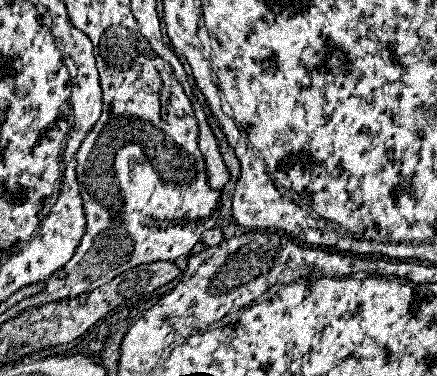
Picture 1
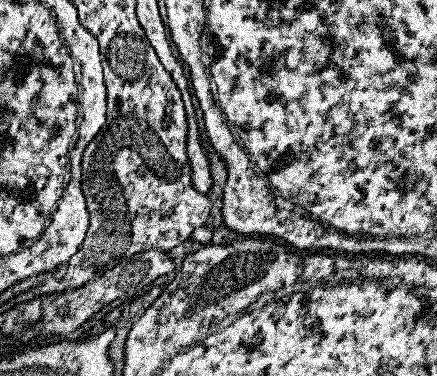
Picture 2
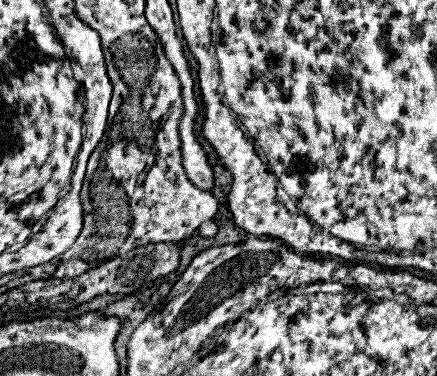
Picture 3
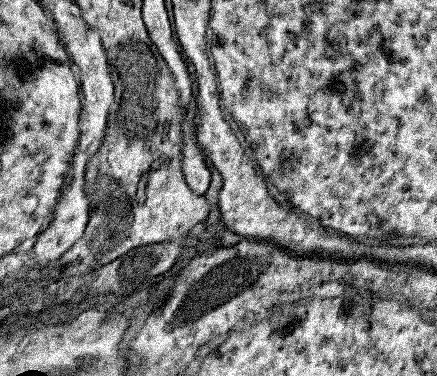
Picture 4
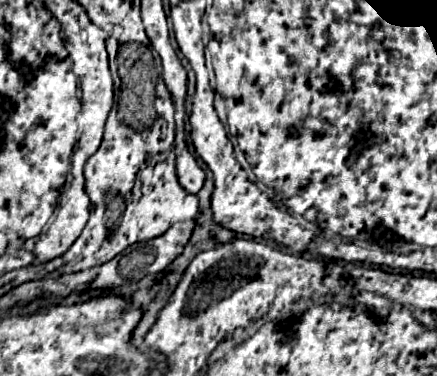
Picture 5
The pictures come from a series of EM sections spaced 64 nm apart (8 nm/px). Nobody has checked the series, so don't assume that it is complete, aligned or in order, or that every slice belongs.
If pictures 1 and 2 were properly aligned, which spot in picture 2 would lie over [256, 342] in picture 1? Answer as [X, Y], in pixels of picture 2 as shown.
[250, 346]

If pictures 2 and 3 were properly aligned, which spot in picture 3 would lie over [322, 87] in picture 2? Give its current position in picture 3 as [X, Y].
[325, 85]

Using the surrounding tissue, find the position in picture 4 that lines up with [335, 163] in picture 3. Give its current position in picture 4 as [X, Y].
[329, 154]

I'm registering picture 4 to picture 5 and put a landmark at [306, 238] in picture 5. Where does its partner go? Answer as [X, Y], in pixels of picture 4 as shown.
[308, 239]

